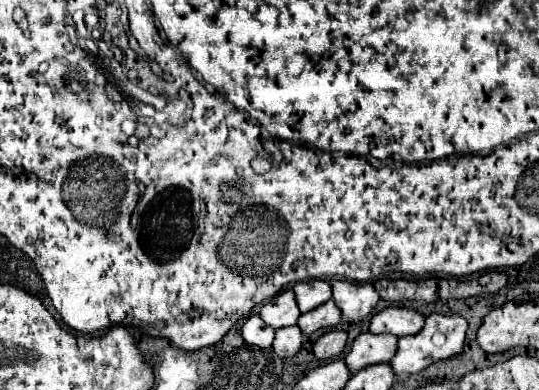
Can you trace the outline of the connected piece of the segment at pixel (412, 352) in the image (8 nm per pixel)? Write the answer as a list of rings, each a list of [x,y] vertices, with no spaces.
[[[431,314],[425,320],[425,326],[421,328],[421,332],[417,332],[415,336],[405,336],[399,338],[397,342],[397,354],[393,356],[393,360],[389,362],[393,372],[399,374],[417,374],[421,370],[425,370],[429,364],[443,360],[443,358],[451,358],[463,352],[463,344],[465,344],[465,332],[467,332],[467,322],[461,316],[441,316],[441,314]]]

